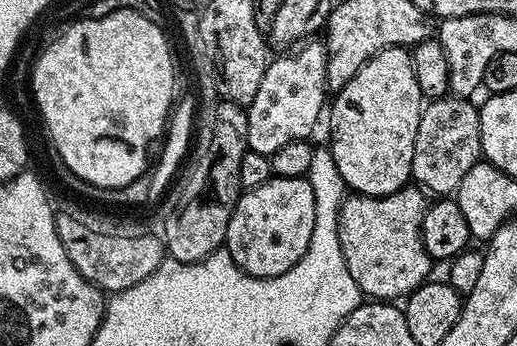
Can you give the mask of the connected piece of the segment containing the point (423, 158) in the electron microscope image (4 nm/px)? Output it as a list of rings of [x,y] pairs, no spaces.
[[[447,97],[429,100],[422,108],[420,129],[416,129],[416,145],[412,149],[410,177],[431,196],[453,196],[468,171],[483,158],[480,113],[470,102],[466,97]]]

